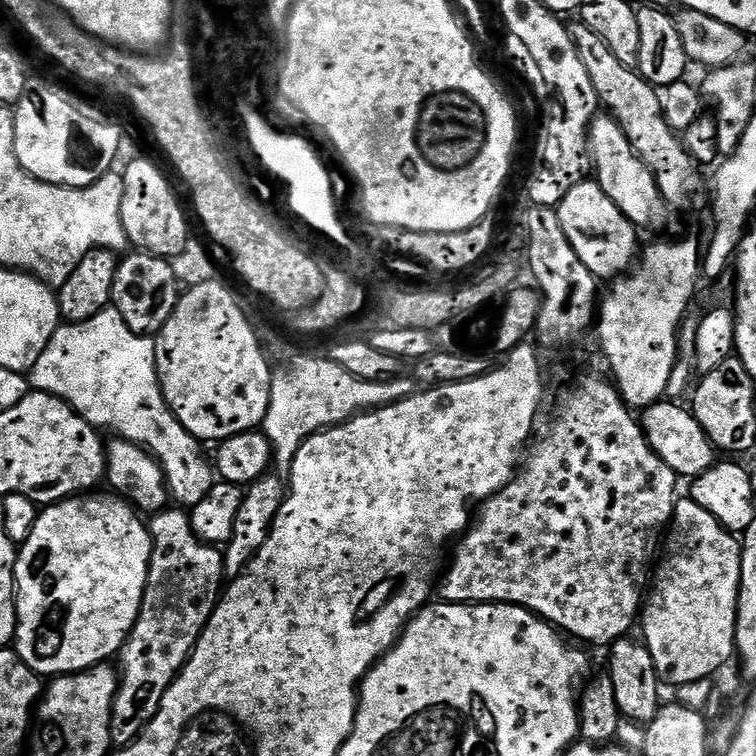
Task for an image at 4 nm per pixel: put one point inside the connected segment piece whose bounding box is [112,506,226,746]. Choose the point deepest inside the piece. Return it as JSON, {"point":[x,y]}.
{"point":[186,574]}

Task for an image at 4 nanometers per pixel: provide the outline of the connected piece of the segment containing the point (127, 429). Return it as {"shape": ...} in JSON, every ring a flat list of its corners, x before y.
{"shape":[[109,306,103,308,98,314,94,314,94,318,85,320,82,324,61,323,56,332,52,335,52,341,46,346,46,350,42,350,42,358,38,358,38,362,33,366,30,373,30,384,35,391,49,392,50,395,56,396,59,400,66,401,77,414,92,425,97,430,105,430,109,428,121,440,129,440,135,444,139,444,142,448,147,448,156,460,160,463,160,468,164,471,164,477,168,482,168,493,171,499,177,505,183,506,185,509,191,510,198,502,202,502,206,498,206,494,210,494,210,490,218,482,218,473,214,467,213,461,204,457,201,441,194,439,191,434,182,426,182,422,178,422,178,418,170,410,170,406,166,402,166,398,160,389,160,379,156,373,156,341,150,336,139,336,134,334,134,330,130,330,130,326,126,326,126,322,122,322,122,314,118,314,115,308]]}

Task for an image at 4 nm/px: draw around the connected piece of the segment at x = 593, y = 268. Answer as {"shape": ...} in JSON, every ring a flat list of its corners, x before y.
{"shape":[[585,178,581,184,574,186,555,210,558,222,562,222,562,231,566,238,570,238,570,246,574,246,574,254,582,258,586,270,593,272,597,281,615,281,633,267,638,256,638,229,629,222,626,214,622,214,622,210,618,210,618,206,614,206,614,202,610,202,610,198,606,198,606,190,602,190,595,179]]}

